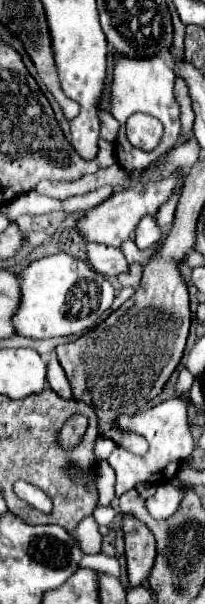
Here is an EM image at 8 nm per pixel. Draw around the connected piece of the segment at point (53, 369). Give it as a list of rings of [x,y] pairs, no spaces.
[[[52,358],[48,364],[48,384],[60,398],[64,398],[64,400],[72,398],[70,382],[68,382],[68,378],[66,378],[66,374],[64,374],[64,370],[56,358]]]

